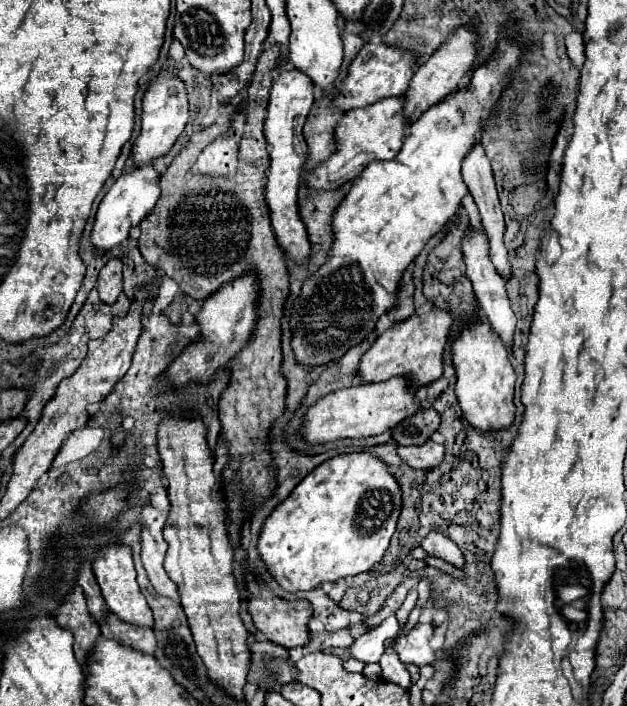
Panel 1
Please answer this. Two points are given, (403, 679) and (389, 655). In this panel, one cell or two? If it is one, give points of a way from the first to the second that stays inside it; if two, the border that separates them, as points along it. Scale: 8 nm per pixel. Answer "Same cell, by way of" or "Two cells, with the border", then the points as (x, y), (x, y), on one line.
Same cell, by way of (398, 667)

